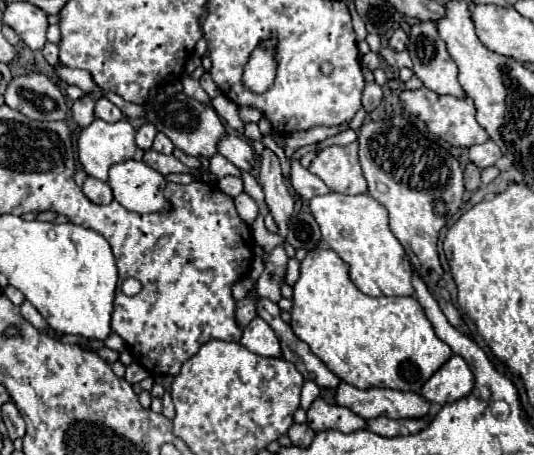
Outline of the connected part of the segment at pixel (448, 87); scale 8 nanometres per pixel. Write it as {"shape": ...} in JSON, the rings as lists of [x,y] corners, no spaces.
{"shape":[[[416,22],[410,26],[408,52],[414,62],[414,74],[426,88],[436,94],[452,94],[458,98],[464,96],[458,82],[458,68],[446,52],[446,46],[432,22]]]}

